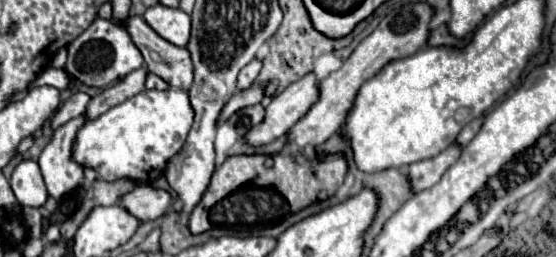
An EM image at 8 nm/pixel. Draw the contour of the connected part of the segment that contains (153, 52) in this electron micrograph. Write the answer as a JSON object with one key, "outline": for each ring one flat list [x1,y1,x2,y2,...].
{"outline":[[141,16,127,20,127,30,145,58,149,72,161,76,169,86,189,90,193,84,193,62,187,48,173,46,161,38]]}

